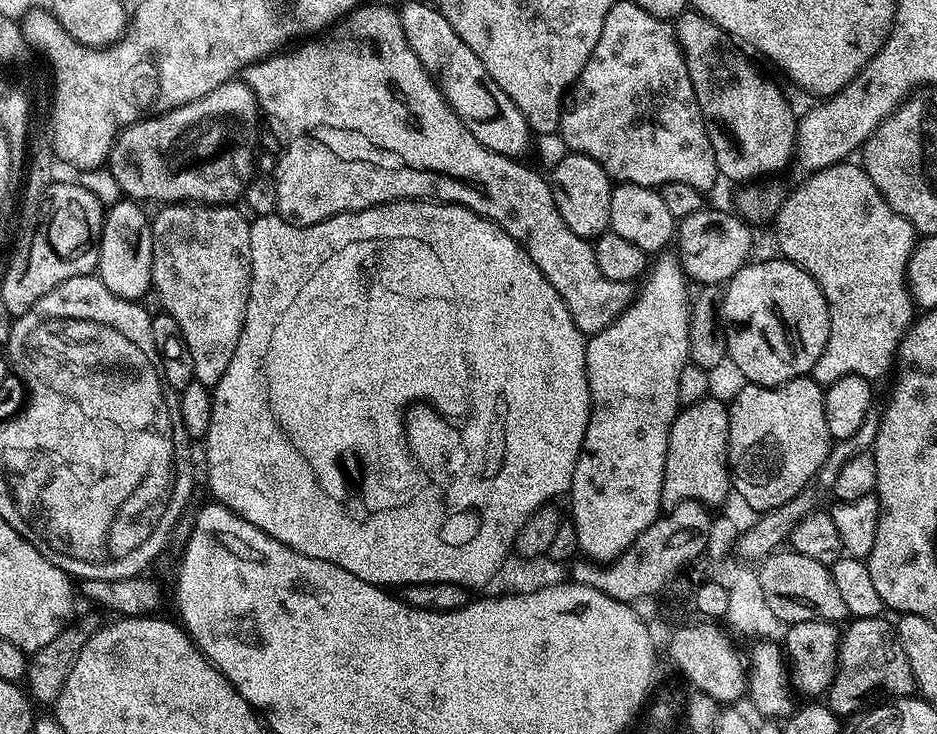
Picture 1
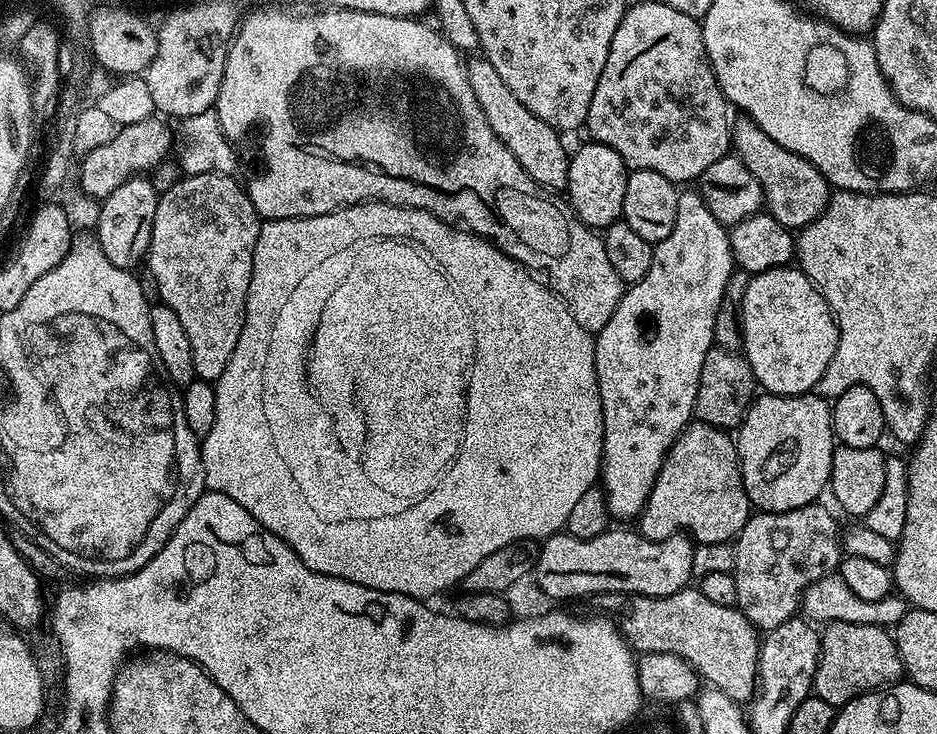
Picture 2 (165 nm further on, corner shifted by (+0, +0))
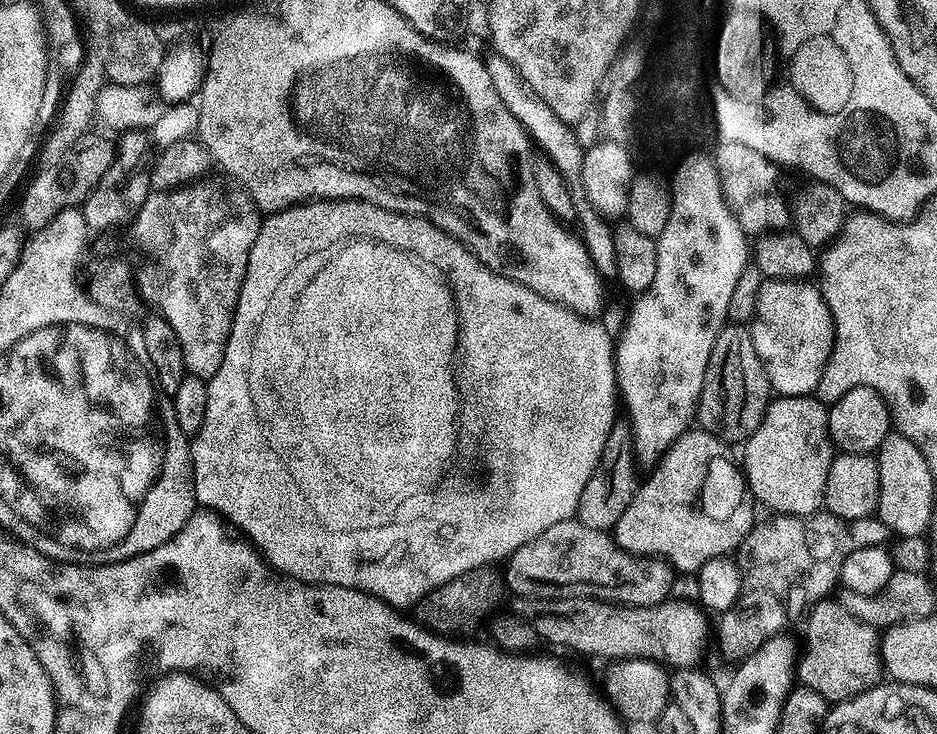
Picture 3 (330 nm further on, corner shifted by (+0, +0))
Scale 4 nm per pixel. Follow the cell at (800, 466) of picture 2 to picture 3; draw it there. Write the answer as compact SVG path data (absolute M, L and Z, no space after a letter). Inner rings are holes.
M777 395L769 403L762 418L762 426L754 430L743 448L742 471L744 479L748 481L748 491L757 505L765 504L766 507L773 508L773 513L782 516L813 516L824 508L826 474L830 474L834 445L832 436L828 433L828 408L815 395Z

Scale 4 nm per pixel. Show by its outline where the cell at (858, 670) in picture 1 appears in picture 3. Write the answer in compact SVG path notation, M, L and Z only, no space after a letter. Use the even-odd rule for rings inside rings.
M825 598L820 600L817 604L812 605L806 613L806 621L808 625L804 628L804 644L802 640L802 651L798 656L798 680L803 687L814 690L818 694L822 694L822 698L827 700L829 705L840 704L844 700L854 698L858 694L862 694L866 690L875 688L882 680L882 665L880 662L880 636L877 629L871 628L866 622L862 622L858 618L854 618L854 614L850 614L850 610L846 610L843 603L839 599L832 600L833 598Z

